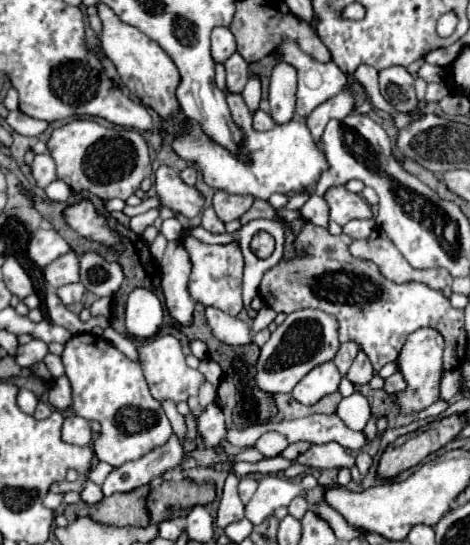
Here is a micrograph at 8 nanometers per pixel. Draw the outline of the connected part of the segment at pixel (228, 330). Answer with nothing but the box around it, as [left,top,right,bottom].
[205,308,251,346]

